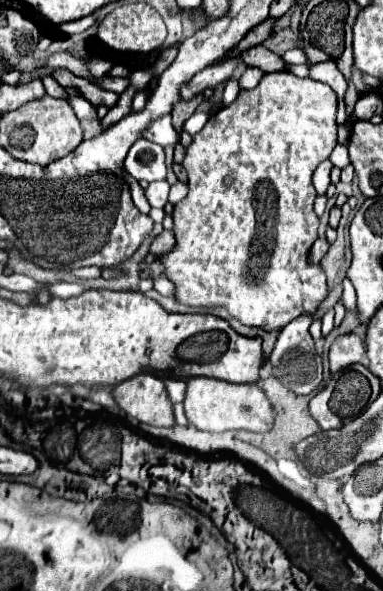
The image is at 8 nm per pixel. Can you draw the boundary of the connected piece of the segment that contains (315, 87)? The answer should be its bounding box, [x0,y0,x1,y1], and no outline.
[161,71,337,331]

